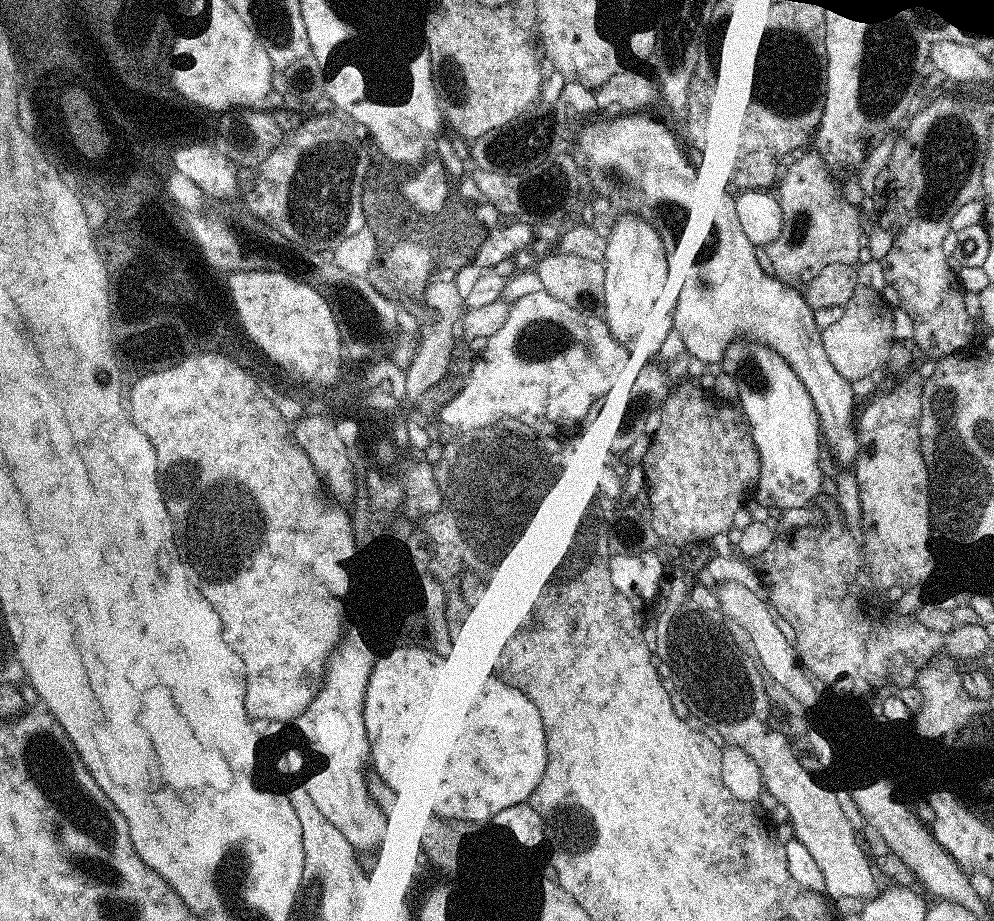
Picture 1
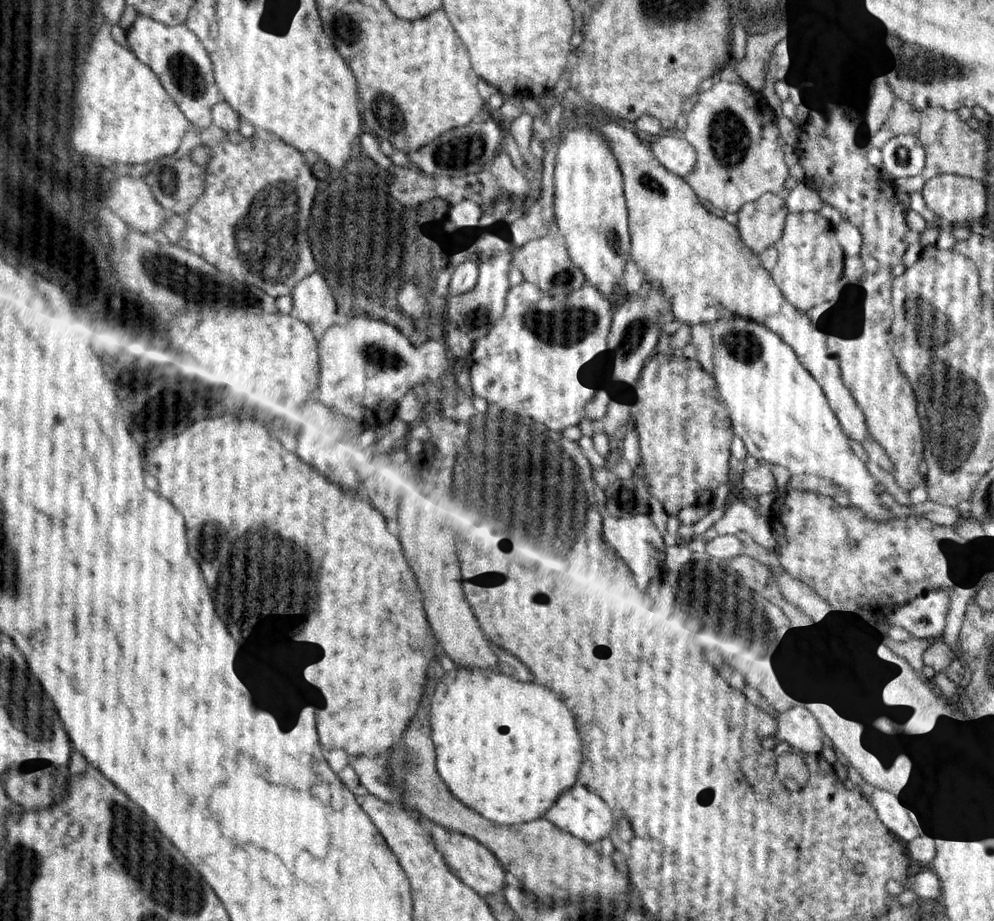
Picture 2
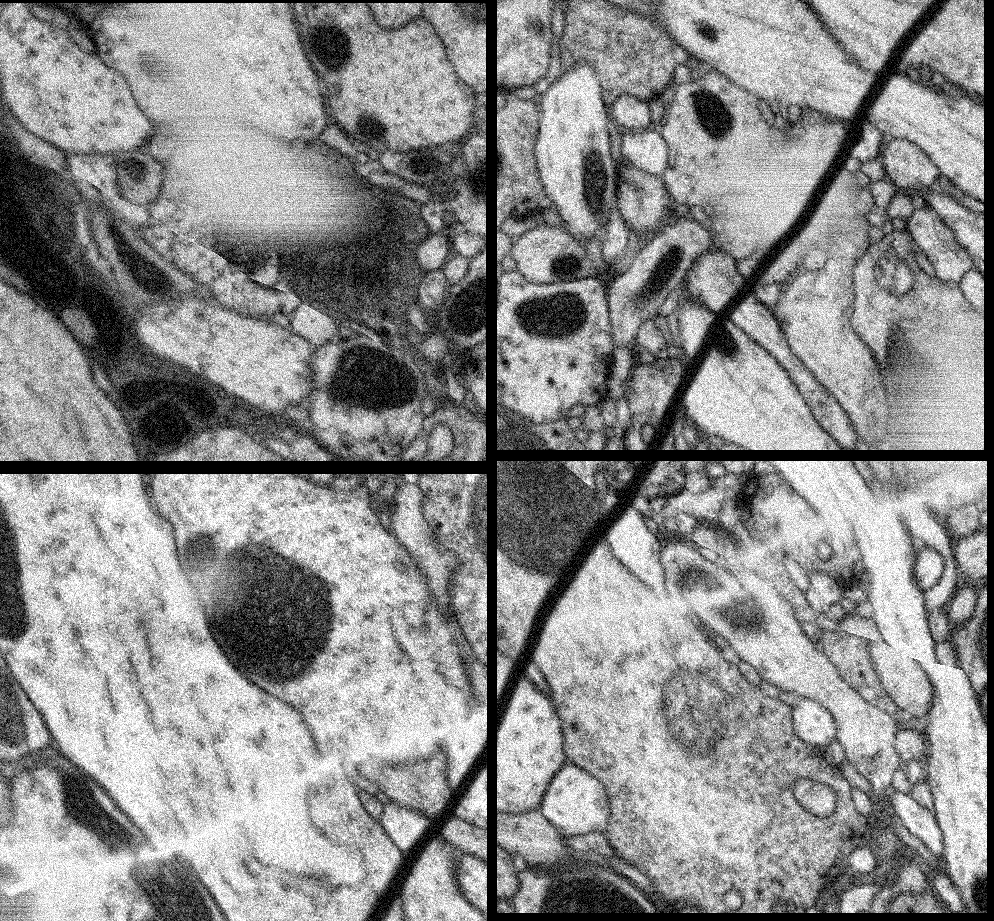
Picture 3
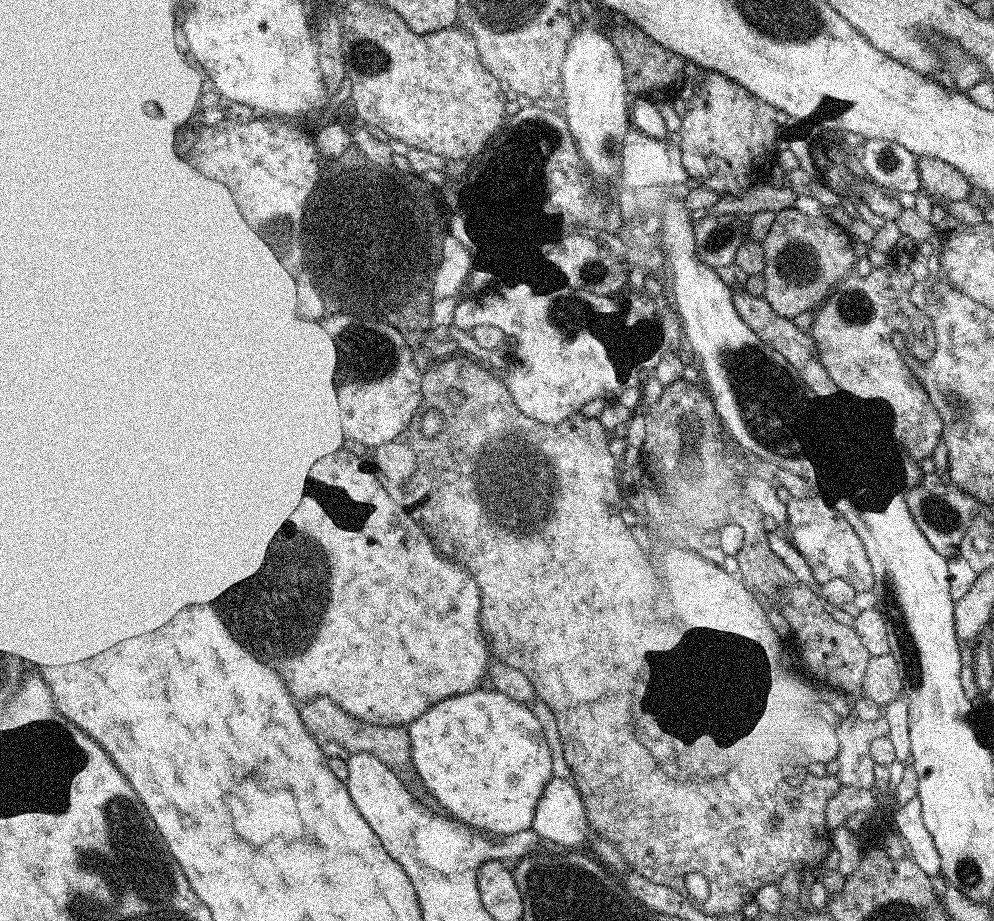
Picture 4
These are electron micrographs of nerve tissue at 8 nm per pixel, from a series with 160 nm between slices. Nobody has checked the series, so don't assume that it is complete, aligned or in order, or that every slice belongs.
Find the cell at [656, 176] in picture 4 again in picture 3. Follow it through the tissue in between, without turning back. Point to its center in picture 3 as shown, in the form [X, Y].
[648, 150]

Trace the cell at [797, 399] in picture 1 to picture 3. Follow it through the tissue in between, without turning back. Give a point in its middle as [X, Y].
[732, 389]

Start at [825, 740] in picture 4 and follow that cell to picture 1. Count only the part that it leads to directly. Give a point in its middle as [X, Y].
[742, 775]

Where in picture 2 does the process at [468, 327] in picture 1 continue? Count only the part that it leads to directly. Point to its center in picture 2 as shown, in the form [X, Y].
[476, 313]

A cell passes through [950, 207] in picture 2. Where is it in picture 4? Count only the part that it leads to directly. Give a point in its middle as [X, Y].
[945, 181]

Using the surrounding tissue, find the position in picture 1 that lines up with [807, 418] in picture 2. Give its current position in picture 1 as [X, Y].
[820, 486]

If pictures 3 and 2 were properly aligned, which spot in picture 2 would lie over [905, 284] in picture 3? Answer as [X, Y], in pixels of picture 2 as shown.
[943, 304]

